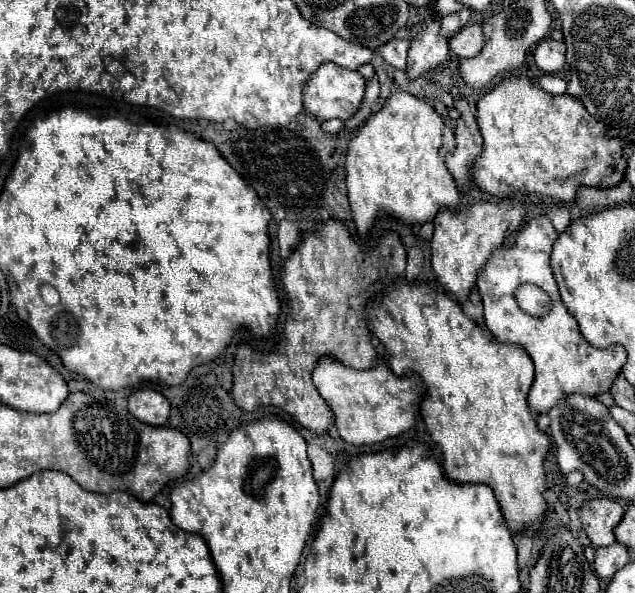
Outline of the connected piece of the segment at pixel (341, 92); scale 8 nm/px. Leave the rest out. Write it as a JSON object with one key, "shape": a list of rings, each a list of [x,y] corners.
{"shape":[[[322,62],[314,74],[306,80],[304,86],[304,108],[318,118],[320,122],[330,118],[342,118],[348,120],[360,106],[364,98],[364,86],[366,80],[356,70],[342,70],[342,66],[334,66],[334,62]]]}

